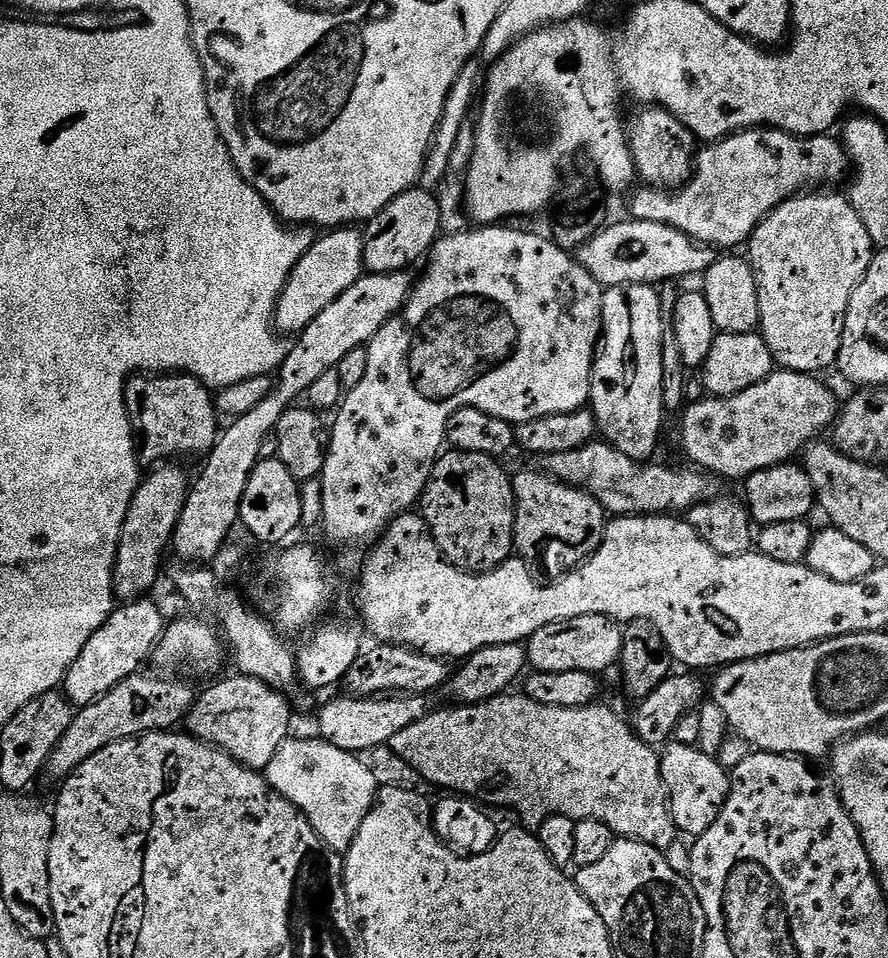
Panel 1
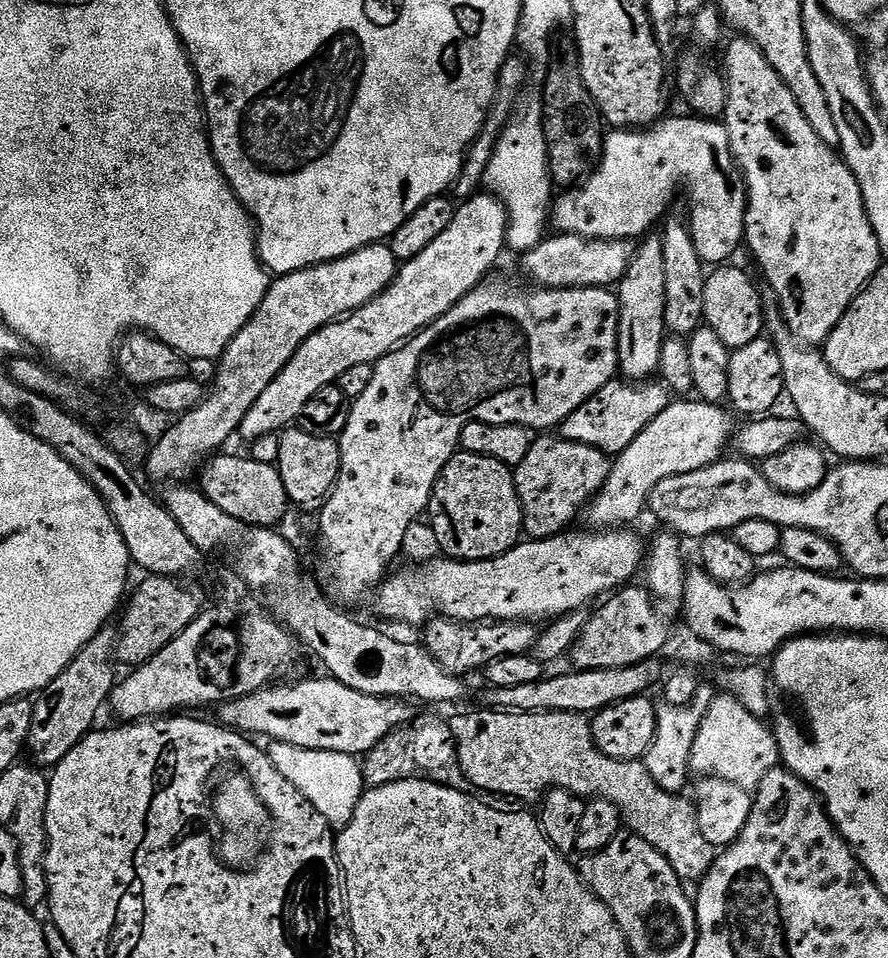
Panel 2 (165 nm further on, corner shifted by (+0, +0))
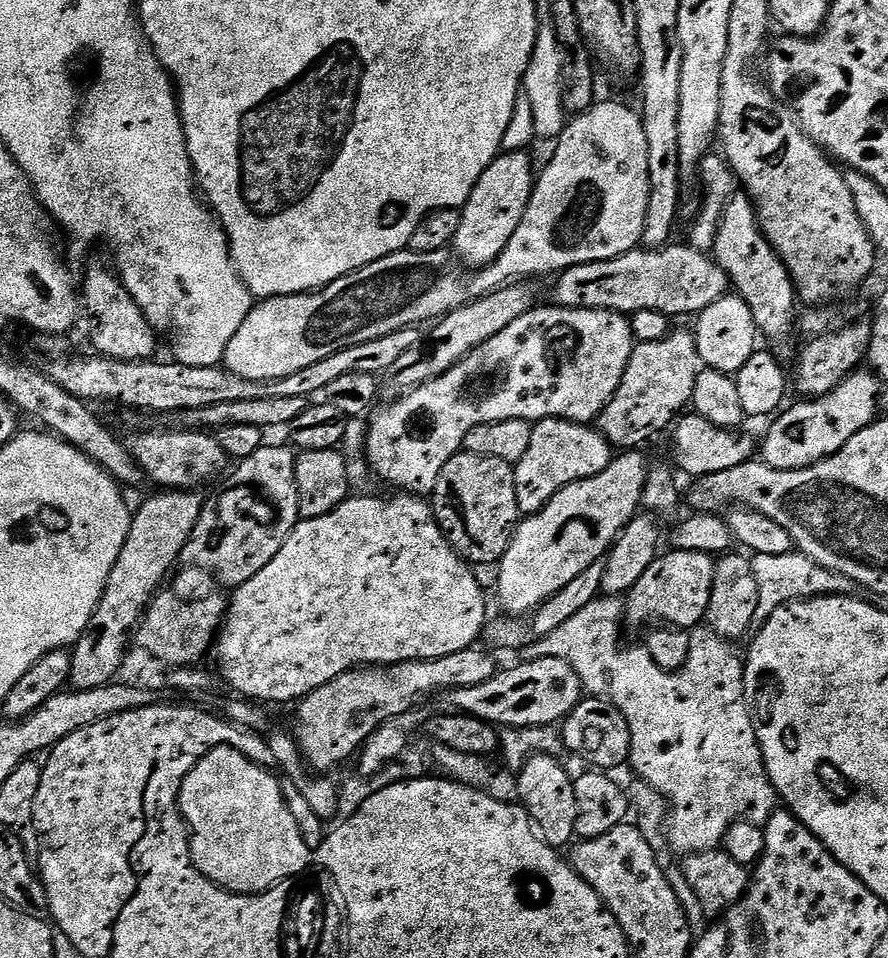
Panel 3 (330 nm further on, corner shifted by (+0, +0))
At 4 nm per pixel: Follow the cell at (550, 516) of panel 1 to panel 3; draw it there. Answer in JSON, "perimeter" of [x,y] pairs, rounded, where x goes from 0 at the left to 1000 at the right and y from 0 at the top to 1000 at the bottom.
{"perimeter":[[[605,438],[599,444],[597,453],[597,466],[579,487],[581,491],[581,515],[583,516],[583,528],[590,539],[599,539],[611,532],[619,520],[628,516],[637,507],[642,507],[652,501],[669,499],[682,491],[682,486],[691,479],[691,469],[670,446],[661,443],[648,443],[644,438]]]}

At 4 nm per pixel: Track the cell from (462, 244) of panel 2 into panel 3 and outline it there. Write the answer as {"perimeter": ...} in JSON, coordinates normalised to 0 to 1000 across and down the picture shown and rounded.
{"perimeter":[[[590,157],[564,158],[559,167],[547,173],[543,186],[538,186],[538,194],[534,194],[527,212],[518,221],[511,252],[511,266],[524,281],[548,280],[565,261],[570,261],[570,253],[579,248],[579,240],[583,240],[583,232],[588,232],[588,223],[592,223],[599,195],[604,192],[605,181],[601,175],[599,180],[599,167],[595,161]]]}

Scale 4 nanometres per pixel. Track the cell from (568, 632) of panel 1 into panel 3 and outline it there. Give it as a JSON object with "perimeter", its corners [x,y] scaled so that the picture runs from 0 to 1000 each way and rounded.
{"perimeter":[[[750,576],[740,579],[732,595],[727,595],[727,599],[723,599],[723,603],[718,603],[718,608],[705,619],[705,647],[716,656],[742,649],[748,653],[778,658],[796,644],[806,585],[785,576]]]}

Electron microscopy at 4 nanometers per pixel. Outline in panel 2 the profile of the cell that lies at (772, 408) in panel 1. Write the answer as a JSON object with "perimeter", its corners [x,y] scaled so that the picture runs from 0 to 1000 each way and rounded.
{"perimeter":[[[766,415],[752,421],[750,428],[745,428],[745,432],[741,432],[741,436],[736,436],[736,441],[732,441],[732,445],[727,445],[727,449],[723,449],[723,453],[718,453],[718,457],[714,457],[714,461],[709,461],[709,466],[705,466],[705,470],[700,470],[700,474],[689,480],[689,490],[678,511],[667,519],[660,530],[666,550],[671,553],[694,553],[699,549],[711,548],[707,547],[711,543],[726,538],[730,520],[736,507],[741,507],[741,503],[764,495],[777,495],[782,491],[791,491],[806,483],[816,475],[822,463],[827,450],[823,433],[825,434],[825,431],[819,425],[797,422],[787,415]]]}

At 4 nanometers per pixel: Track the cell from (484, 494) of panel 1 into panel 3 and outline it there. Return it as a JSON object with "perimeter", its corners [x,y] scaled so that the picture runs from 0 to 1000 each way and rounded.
{"perimeter":[[[521,470],[498,486],[498,495],[493,495],[484,525],[507,570],[533,591],[562,587],[588,542],[581,515],[580,487],[562,478],[543,478],[543,474],[529,474]]]}

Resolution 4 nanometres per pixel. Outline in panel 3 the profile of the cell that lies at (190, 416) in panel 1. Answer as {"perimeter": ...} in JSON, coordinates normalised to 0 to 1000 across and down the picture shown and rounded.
{"perimeter":[[[104,276],[95,284],[95,313],[92,309],[92,317],[99,320],[99,334],[104,337],[104,359],[109,368],[119,373],[122,376],[136,376],[137,378],[155,378],[157,376],[170,376],[177,370],[176,367],[176,351],[178,351],[177,343],[171,341],[171,337],[164,332],[164,328],[160,328],[160,324],[151,315],[151,311],[146,307],[146,303],[142,303],[142,299],[135,293],[134,287],[130,283],[124,282],[117,276]]]}

